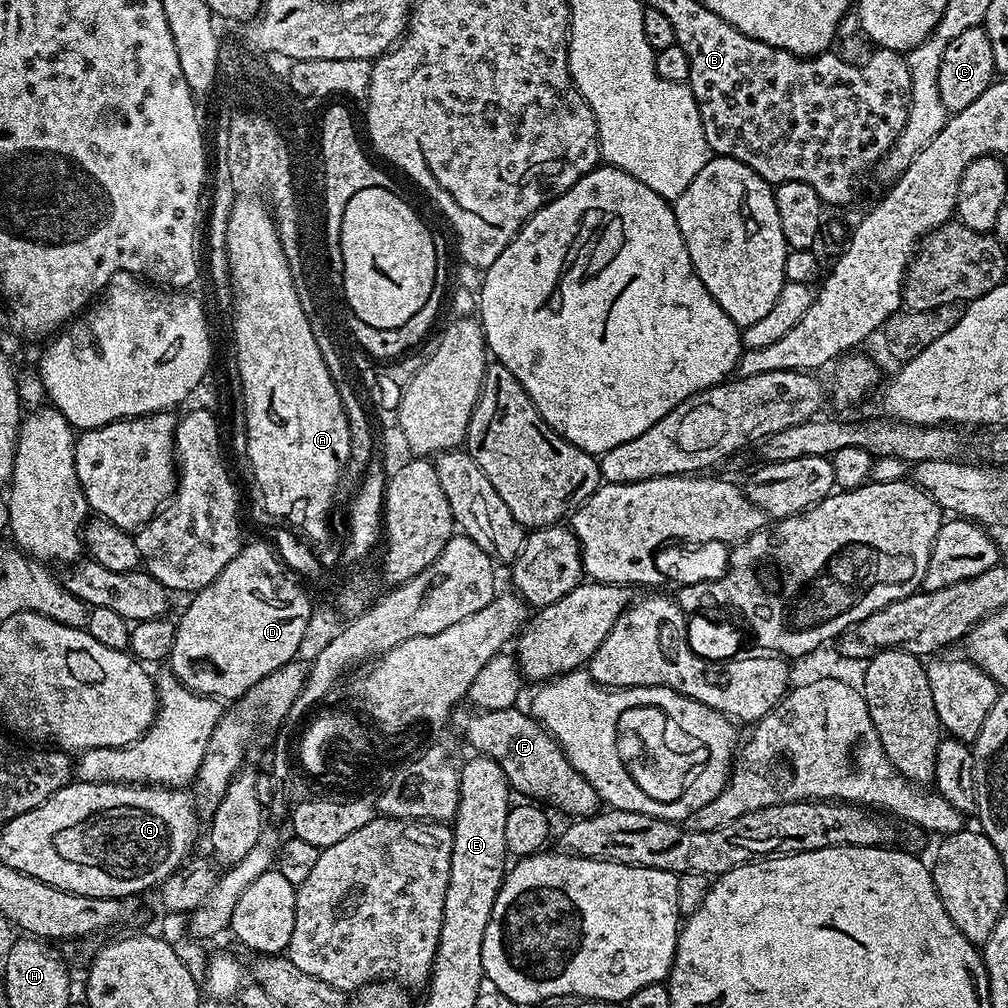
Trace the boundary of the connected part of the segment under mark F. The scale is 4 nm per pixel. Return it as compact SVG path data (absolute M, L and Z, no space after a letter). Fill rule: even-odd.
M458 706L453 709L450 724L464 733L465 740L473 747L472 750L475 753L488 756L502 766L509 787L515 793L518 791L526 795L523 797L534 800L546 800L570 814L569 817L572 818L590 816L595 813L599 809L600 799L593 790L592 784L584 776L578 774L553 737L527 711L522 712L518 709L519 707L513 706L499 708L496 711L483 709L473 713L469 707Z

